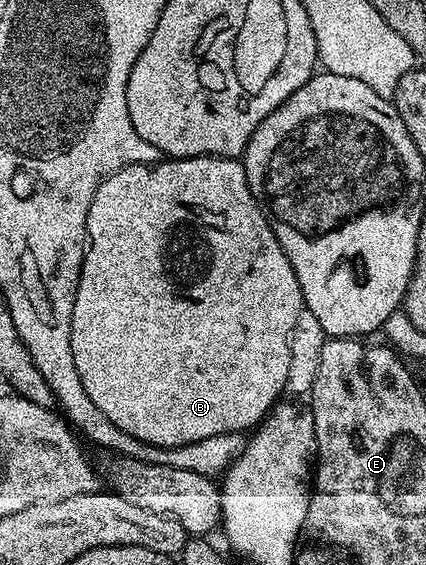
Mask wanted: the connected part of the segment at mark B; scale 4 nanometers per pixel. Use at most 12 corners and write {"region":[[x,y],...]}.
{"region":[[232,157],[99,183],[71,359],[164,449],[260,425],[295,267]]}

